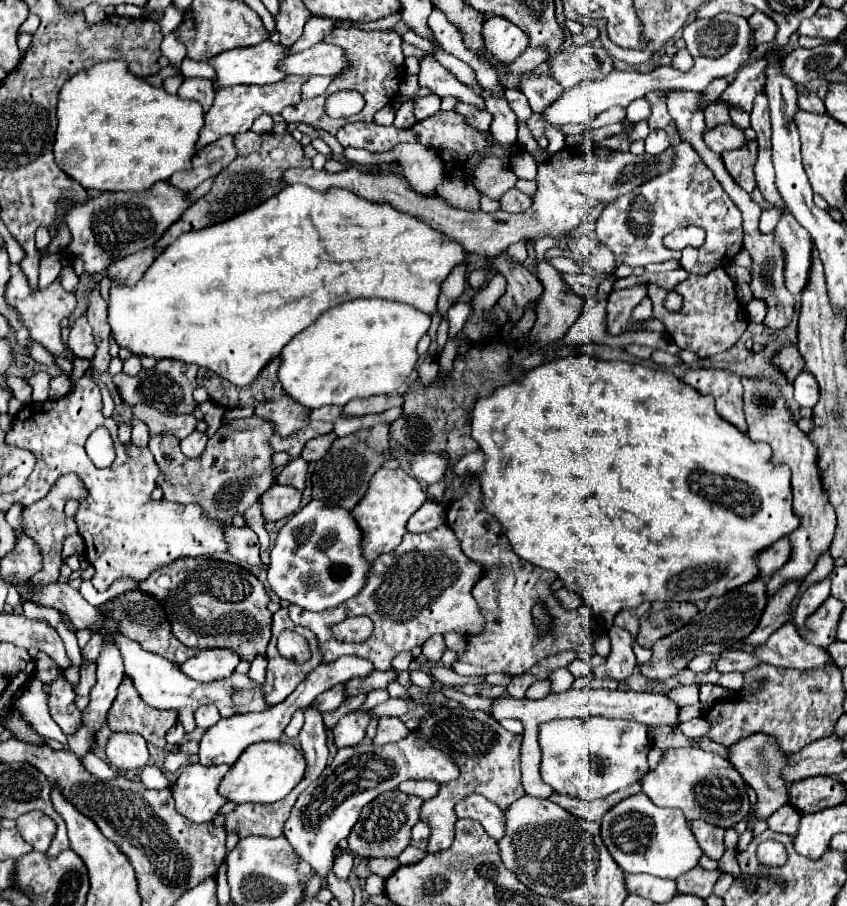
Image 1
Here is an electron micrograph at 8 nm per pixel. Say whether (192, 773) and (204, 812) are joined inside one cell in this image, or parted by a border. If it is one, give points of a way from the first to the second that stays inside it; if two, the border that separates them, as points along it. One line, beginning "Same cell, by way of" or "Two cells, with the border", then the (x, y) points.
Same cell, by way of (200, 808)

